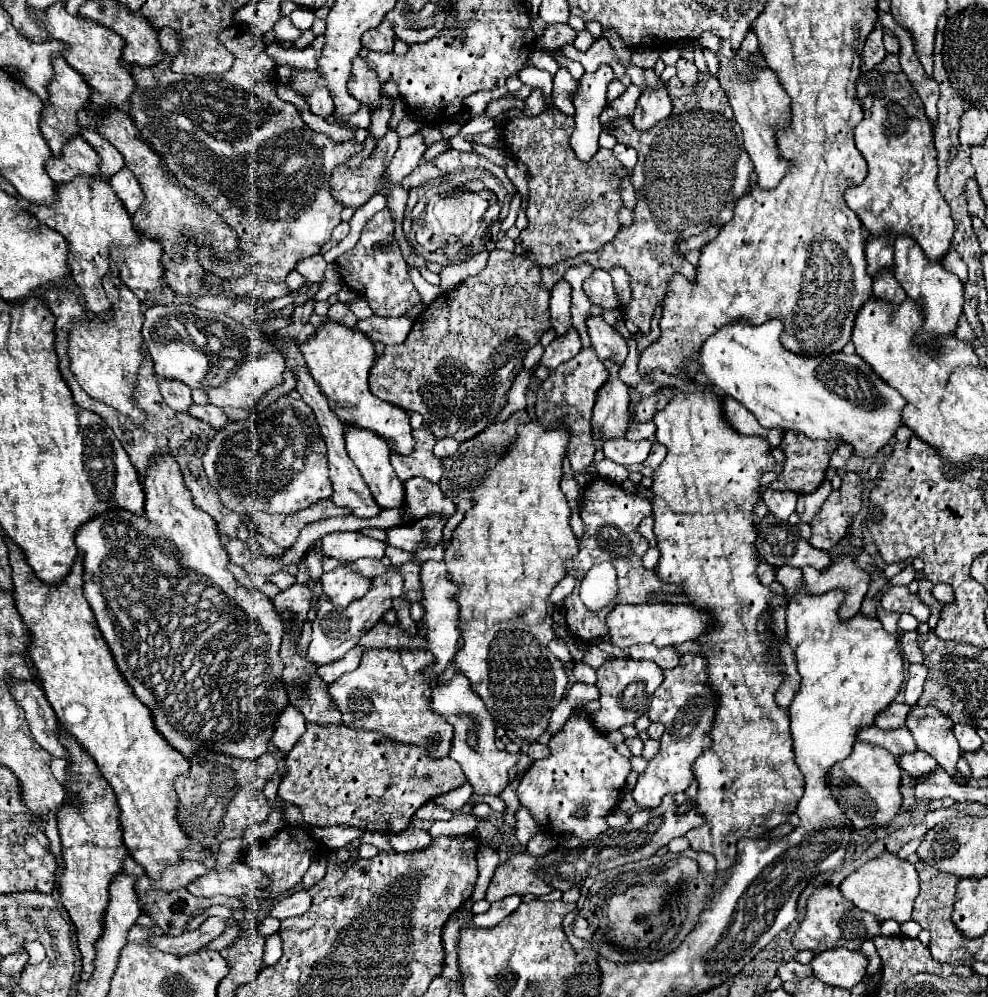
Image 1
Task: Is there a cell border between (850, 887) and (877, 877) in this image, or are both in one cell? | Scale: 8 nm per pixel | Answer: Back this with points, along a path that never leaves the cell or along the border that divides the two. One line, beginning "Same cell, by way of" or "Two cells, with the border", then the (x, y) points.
Same cell, by way of (863, 881)

